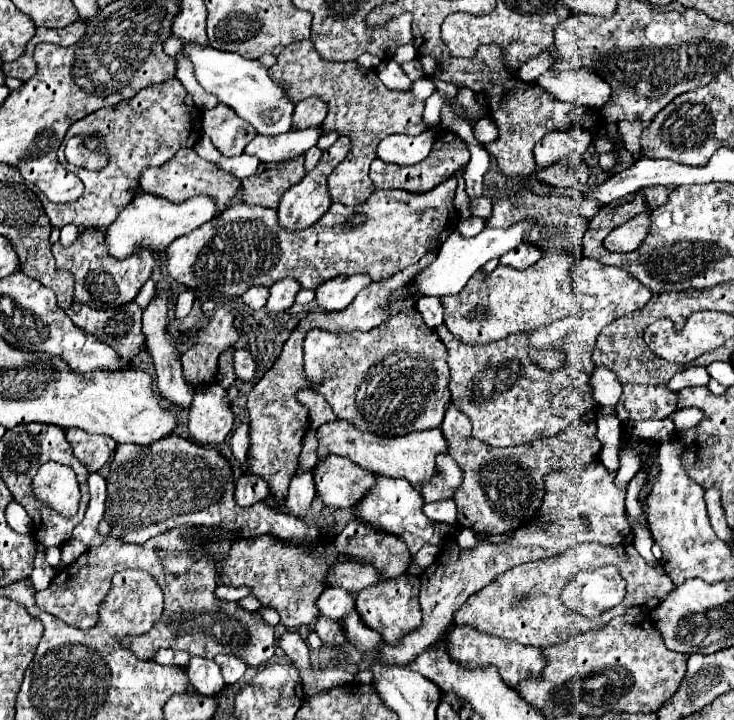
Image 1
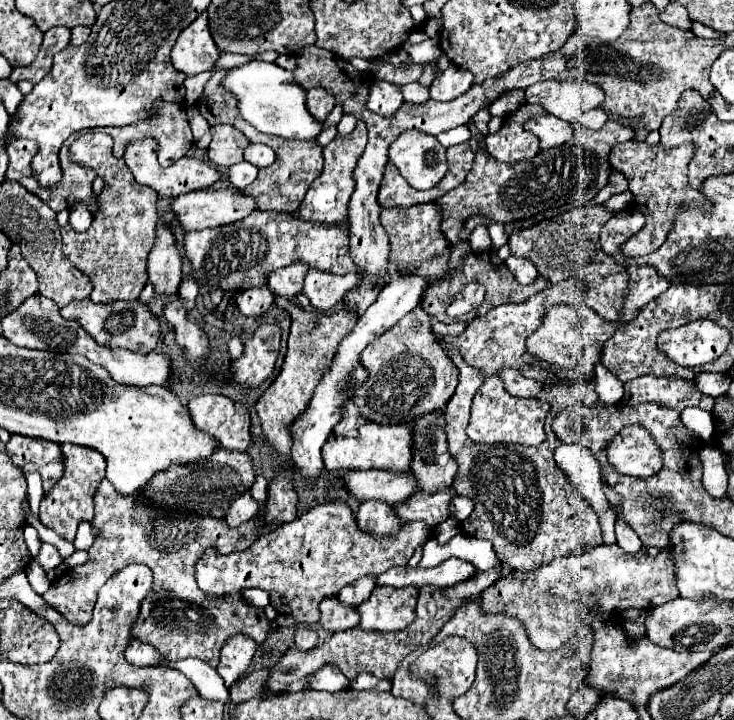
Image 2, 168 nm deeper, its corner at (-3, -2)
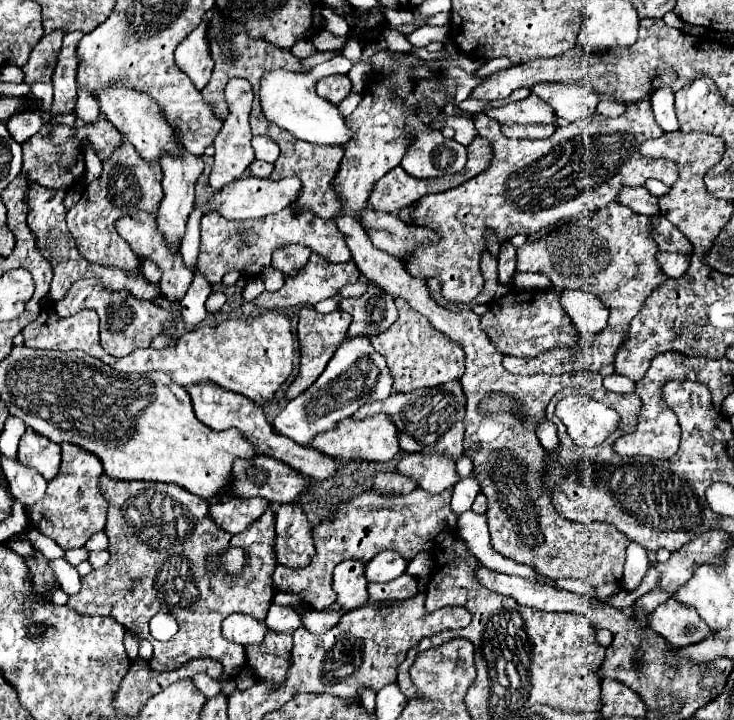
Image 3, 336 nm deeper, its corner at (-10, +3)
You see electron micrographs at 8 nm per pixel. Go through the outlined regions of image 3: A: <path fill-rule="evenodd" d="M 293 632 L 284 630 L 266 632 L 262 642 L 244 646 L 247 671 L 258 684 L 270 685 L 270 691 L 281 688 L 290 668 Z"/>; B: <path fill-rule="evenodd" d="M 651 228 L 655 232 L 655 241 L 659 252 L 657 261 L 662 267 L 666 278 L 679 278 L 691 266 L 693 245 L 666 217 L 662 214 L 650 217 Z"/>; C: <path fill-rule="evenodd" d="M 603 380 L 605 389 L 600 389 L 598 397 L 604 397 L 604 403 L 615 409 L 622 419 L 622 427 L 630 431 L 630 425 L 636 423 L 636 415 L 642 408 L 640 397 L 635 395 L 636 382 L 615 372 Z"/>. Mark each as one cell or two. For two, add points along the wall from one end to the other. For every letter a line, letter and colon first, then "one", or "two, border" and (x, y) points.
A: one
B: two, border (659, 252), (688, 251), (691, 253)
C: two, border (605, 389), (619, 393), (634, 394)

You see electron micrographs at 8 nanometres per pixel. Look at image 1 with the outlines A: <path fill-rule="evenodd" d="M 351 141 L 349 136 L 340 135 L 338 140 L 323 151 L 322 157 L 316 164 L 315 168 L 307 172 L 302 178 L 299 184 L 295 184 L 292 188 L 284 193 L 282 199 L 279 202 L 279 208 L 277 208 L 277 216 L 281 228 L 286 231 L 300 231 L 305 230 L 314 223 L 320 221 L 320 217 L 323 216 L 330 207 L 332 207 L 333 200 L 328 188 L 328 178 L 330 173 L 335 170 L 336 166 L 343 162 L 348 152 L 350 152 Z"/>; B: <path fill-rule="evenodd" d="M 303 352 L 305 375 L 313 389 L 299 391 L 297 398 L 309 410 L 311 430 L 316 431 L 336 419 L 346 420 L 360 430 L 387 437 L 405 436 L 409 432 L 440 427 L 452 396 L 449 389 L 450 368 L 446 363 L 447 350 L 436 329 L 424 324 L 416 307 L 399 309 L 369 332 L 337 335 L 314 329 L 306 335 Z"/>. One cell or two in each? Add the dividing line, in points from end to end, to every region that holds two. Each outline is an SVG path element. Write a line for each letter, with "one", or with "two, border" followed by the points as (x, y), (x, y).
A: one
B: two, border (313, 389), (325, 399), (336, 418)

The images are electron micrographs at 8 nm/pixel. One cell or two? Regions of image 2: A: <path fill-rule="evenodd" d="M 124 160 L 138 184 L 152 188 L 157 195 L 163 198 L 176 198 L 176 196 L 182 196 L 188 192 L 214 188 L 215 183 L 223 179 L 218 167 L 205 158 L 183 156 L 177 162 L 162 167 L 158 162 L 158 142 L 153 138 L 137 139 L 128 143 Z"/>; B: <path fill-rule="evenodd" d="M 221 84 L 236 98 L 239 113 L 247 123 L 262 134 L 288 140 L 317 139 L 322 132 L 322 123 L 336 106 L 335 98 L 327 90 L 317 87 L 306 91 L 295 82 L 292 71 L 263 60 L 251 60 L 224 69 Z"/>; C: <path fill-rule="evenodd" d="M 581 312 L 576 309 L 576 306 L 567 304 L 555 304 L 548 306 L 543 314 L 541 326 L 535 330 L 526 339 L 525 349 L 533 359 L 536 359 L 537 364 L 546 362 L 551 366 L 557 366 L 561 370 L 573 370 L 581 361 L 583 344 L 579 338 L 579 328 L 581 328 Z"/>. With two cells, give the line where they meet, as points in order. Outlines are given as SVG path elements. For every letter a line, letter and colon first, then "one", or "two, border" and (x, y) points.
A: one
B: two, border (307, 91), (305, 95), (306, 109), (318, 121), (322, 122)
C: one

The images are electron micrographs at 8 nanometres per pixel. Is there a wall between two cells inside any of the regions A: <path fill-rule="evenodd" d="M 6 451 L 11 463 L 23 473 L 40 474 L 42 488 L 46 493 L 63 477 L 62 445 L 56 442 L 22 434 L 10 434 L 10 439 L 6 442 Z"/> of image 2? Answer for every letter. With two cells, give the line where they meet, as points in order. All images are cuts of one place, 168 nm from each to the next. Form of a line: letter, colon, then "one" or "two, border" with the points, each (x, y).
A: one

